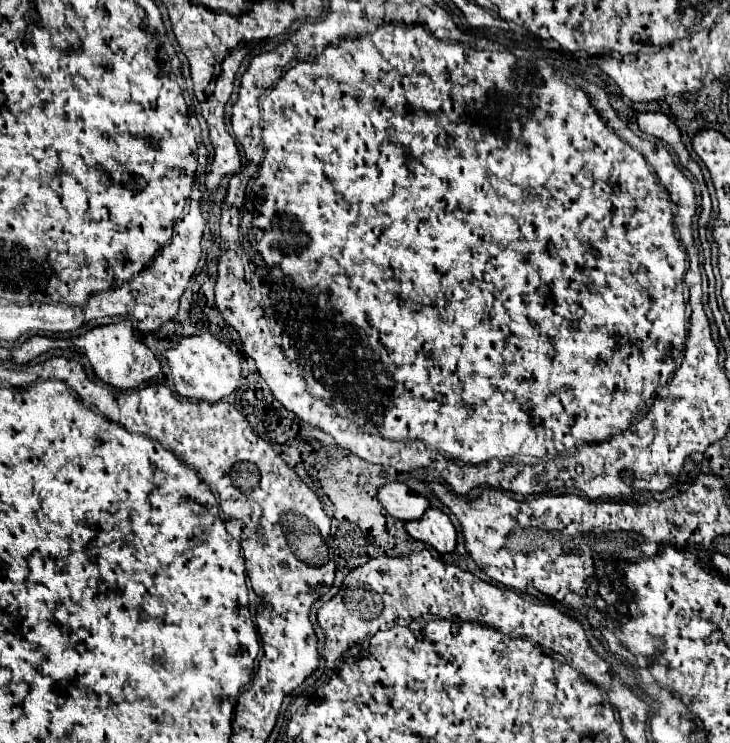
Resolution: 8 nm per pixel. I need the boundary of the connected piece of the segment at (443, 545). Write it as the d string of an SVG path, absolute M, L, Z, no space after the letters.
M428 508L422 518L404 522L404 526L412 538L434 546L434 550L438 550L440 554L452 552L456 546L454 524L448 514L438 508Z

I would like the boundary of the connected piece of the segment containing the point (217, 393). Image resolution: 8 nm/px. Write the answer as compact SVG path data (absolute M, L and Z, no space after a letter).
M210 332L184 336L180 342L164 352L164 358L170 364L174 390L188 400L206 400L218 402L224 396L232 394L240 382L240 354L232 352L224 342L220 342Z

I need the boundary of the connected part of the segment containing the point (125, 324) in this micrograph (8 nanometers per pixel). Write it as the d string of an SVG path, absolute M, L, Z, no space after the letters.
M122 320L118 324L98 326L86 334L72 339L72 343L84 350L96 376L114 388L130 390L150 378L154 378L156 374L160 374L160 360L152 354L152 350L146 344L136 340L132 324L128 320Z

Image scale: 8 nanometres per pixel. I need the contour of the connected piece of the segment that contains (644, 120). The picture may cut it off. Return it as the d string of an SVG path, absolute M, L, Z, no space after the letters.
M638 112L636 122L644 134L656 136L656 138L664 140L668 146L672 146L682 164L686 164L690 160L690 154L682 144L680 130L676 128L676 124L666 114L662 114L662 112Z

